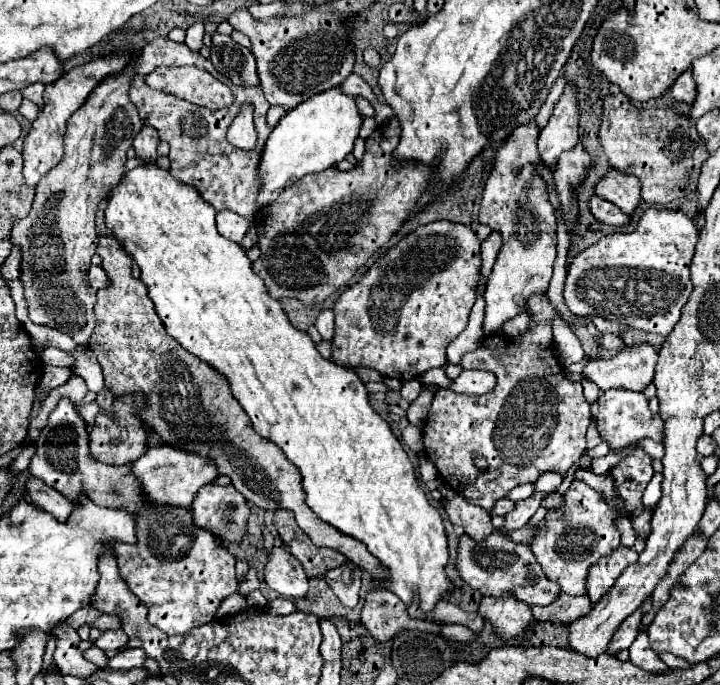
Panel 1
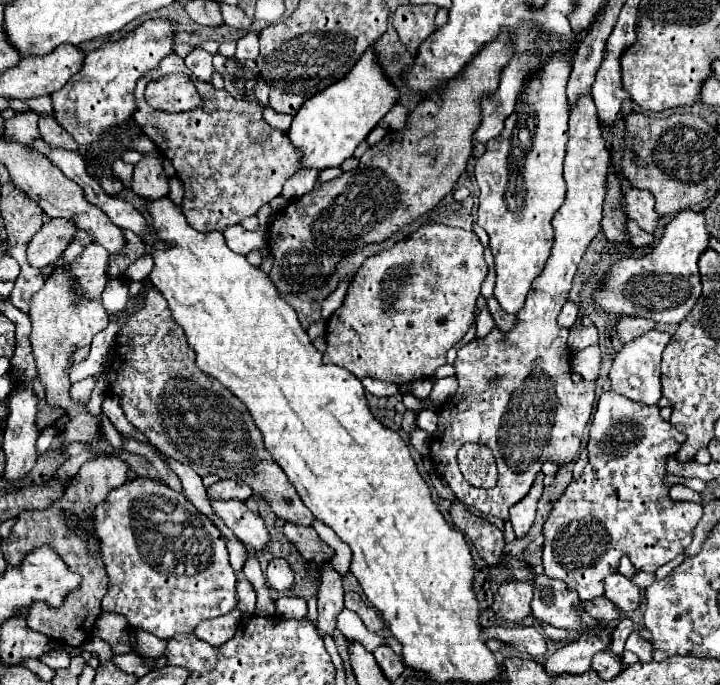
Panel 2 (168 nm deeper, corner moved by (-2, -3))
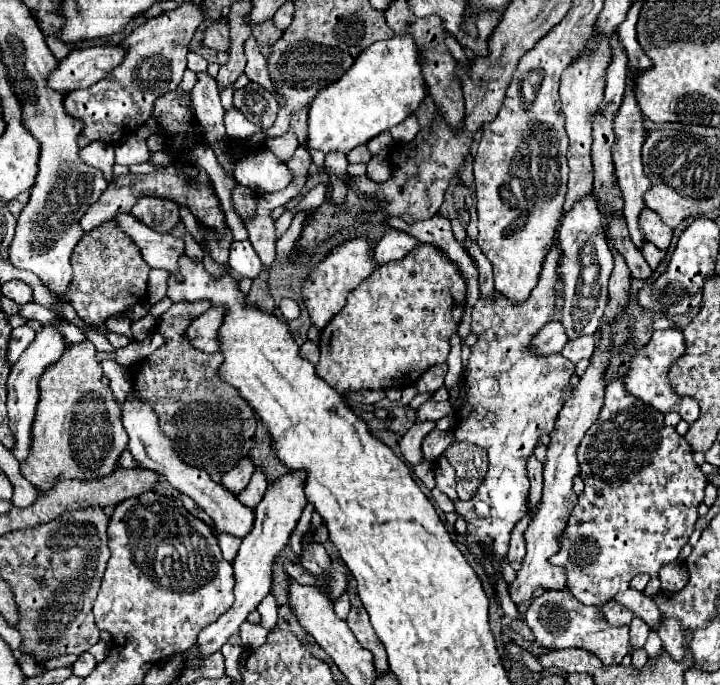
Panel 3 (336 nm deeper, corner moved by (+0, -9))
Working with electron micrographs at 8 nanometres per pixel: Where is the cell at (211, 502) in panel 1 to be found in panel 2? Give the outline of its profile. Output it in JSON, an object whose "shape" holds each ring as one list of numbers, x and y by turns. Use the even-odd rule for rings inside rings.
{"shape":[[216,482,208,490,208,498,220,498,220,500,248,500,252,496,252,488,244,486,244,482]]}

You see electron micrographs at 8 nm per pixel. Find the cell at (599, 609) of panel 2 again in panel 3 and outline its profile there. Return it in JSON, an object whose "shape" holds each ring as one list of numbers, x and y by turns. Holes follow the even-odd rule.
{"shape":[[610,600,610,602,602,604,600,606,600,612,604,614,604,618,606,618,606,622,610,626,626,626,632,620,630,612,626,612,626,608,622,608,616,600]]}

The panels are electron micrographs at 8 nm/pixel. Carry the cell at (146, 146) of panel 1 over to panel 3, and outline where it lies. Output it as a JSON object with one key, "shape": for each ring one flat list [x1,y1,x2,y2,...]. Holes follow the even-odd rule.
{"shape":[[142,196,142,200,138,200,136,206,132,208,132,214,162,234,172,230,180,222,178,204,156,196]]}

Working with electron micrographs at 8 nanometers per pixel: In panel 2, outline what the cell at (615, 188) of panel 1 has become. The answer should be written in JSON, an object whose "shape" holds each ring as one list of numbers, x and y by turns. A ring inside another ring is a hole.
{"shape":[[628,188,626,194,626,214,630,220,638,222,638,226,650,234,654,234,656,224,660,216,654,210,654,196,648,190,638,190,638,188]]}

